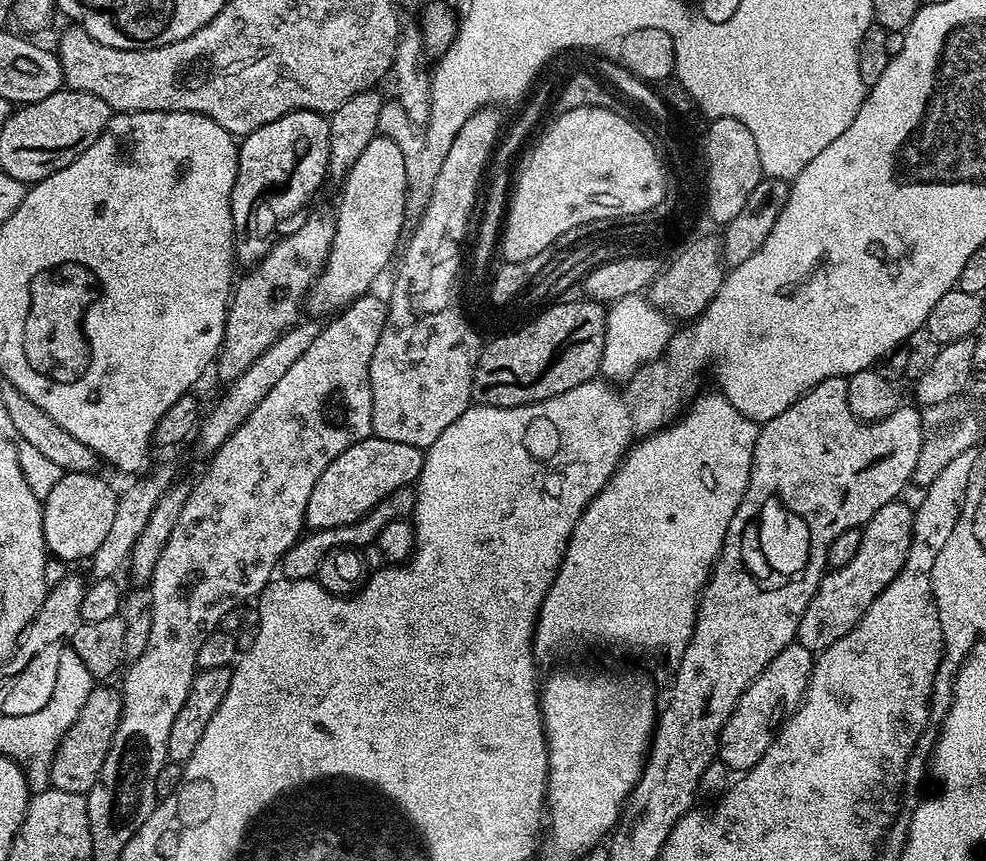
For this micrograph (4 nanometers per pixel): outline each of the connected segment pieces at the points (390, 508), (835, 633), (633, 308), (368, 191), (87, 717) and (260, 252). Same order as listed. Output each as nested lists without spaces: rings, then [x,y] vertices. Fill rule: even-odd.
[[[415,487],[399,488],[394,490],[394,494],[387,496],[382,502],[378,502],[378,506],[374,506],[365,516],[358,518],[358,522],[347,524],[346,526],[338,526],[337,528],[317,528],[308,530],[301,535],[294,546],[290,546],[290,550],[284,552],[278,565],[278,572],[285,580],[310,580],[315,577],[318,570],[318,562],[322,562],[322,558],[326,558],[326,554],[330,554],[330,550],[335,548],[355,548],[364,550],[364,547],[375,545],[378,534],[382,534],[382,530],[386,526],[390,526],[390,522],[402,520],[411,517],[413,508],[416,507],[416,490]]]
[[[900,498],[890,501],[868,520],[862,529],[862,546],[858,546],[858,554],[854,554],[846,566],[825,571],[814,598],[810,598],[810,604],[798,622],[796,640],[806,646],[806,650],[819,654],[834,646],[838,638],[856,627],[874,598],[878,598],[902,570],[912,541],[914,515],[913,505],[902,501]]]
[[[643,295],[627,296],[615,301],[608,308],[606,346],[604,347],[604,356],[600,359],[600,372],[609,381],[627,381],[645,364],[660,357],[664,347],[668,345],[668,340],[673,331],[673,321]]]
[[[377,136],[372,139],[362,152],[341,185],[340,204],[336,209],[334,242],[328,251],[327,262],[323,271],[318,275],[313,289],[306,297],[306,306],[314,316],[331,315],[347,307],[360,296],[367,295],[373,288],[372,284],[383,272],[391,260],[396,248],[399,249],[400,236],[404,228],[404,220],[408,218],[408,179],[406,178],[405,156],[396,140],[389,136]]]
[[[108,686],[93,687],[90,698],[86,698],[86,706],[82,706],[78,718],[74,718],[74,726],[66,730],[50,766],[51,787],[87,794],[100,777],[100,771],[106,762],[106,754],[112,748],[124,705],[119,687],[104,687]]]
[[[302,110],[291,112],[266,126],[258,126],[238,144],[236,181],[232,191],[232,231],[234,256],[244,266],[257,264],[277,239],[280,227],[295,212],[308,204],[308,199],[328,176],[330,126],[328,116]]]

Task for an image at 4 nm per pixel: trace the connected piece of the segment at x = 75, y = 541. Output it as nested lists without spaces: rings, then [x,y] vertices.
[[[64,472],[42,501],[44,547],[55,559],[87,561],[110,534],[117,497],[117,489],[112,489],[96,472]]]

